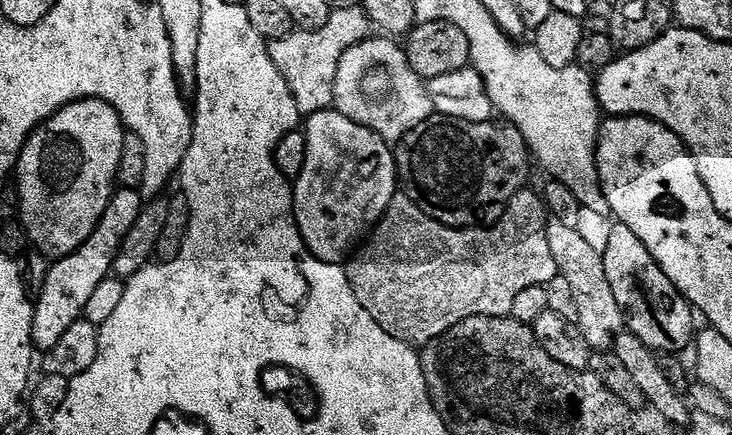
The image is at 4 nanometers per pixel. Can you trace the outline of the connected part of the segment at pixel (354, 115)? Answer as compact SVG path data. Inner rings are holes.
M392 38L376 39L358 42L342 54L342 62L338 62L338 78L334 82L334 108L350 118L350 122L366 126L366 130L378 134L383 140L399 142L407 132L429 120L434 109L427 83L410 70L403 47Z

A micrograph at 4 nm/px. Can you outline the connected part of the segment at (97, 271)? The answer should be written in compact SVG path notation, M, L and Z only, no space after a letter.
M120 188L113 191L112 200L106 206L106 214L98 222L94 234L74 254L55 261L48 269L46 286L40 296L35 297L32 313L32 342L41 353L50 351L61 341L62 334L83 317L86 302L90 302L94 290L109 279L112 263L120 253L122 242L132 228L137 227L142 219L140 213L142 197L135 188Z

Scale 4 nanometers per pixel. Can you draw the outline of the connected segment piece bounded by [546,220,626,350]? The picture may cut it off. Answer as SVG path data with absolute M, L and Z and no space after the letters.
M560 220L548 224L546 242L550 242L550 254L554 254L557 273L570 282L574 303L578 306L576 324L582 338L586 338L588 347L593 350L611 349L616 336L625 331L626 321L618 302L614 302L614 290L610 290L610 282L606 282L603 255L585 242L575 226L568 225L567 228Z

